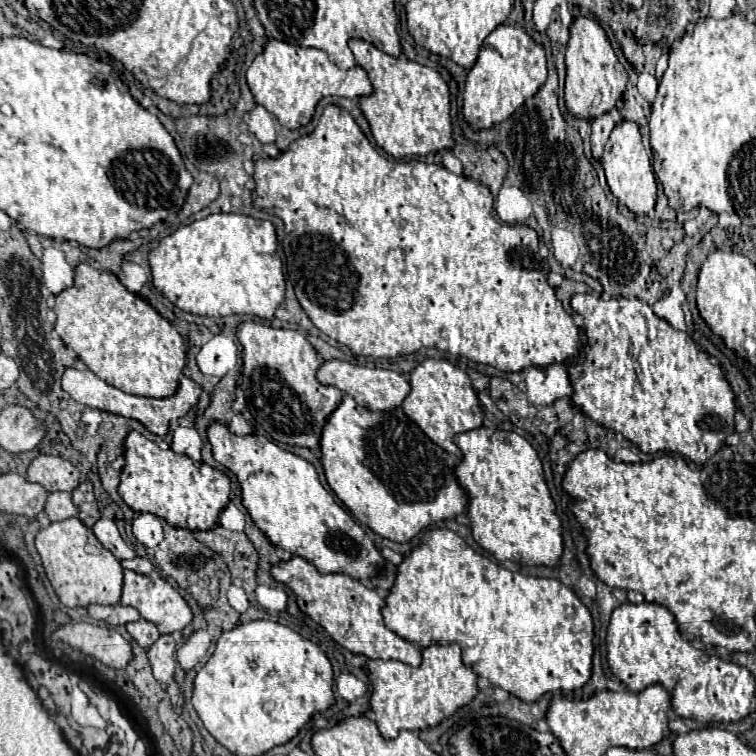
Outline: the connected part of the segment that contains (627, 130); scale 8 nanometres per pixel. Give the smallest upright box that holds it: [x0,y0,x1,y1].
[601,120,657,214]

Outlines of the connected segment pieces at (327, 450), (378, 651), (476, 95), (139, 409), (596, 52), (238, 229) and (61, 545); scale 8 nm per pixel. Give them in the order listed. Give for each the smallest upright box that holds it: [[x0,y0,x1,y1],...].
[[321,394,467,542],[271,556,421,666],[463,24,547,128],[63,368,203,436],[565,16,627,120],[149,214,285,320],[35,518,123,608]]

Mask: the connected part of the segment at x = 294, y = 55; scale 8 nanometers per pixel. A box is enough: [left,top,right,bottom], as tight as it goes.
[247,38,373,130]

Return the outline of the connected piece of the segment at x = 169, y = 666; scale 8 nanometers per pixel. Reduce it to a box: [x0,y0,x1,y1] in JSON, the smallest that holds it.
[147,634,177,684]

